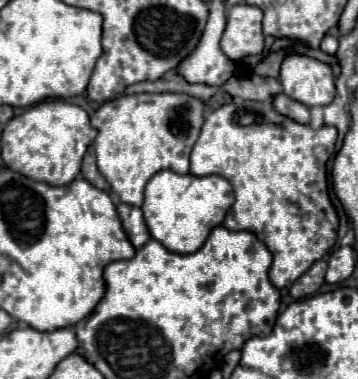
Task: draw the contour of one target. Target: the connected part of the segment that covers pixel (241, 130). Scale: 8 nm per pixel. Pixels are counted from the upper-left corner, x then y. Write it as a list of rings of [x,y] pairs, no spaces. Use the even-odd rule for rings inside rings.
[[[240,99],[208,113],[200,139],[192,149],[192,175],[222,175],[232,183],[236,201],[224,219],[224,227],[230,231],[252,231],[260,241],[264,241],[274,255],[270,281],[278,289],[290,287],[314,261],[322,259],[336,241],[338,215],[330,203],[326,181],[326,163],[334,153],[336,135],[336,127],[322,125],[320,129],[314,129],[308,123],[296,123],[294,119],[280,115],[268,103],[248,103]]]

